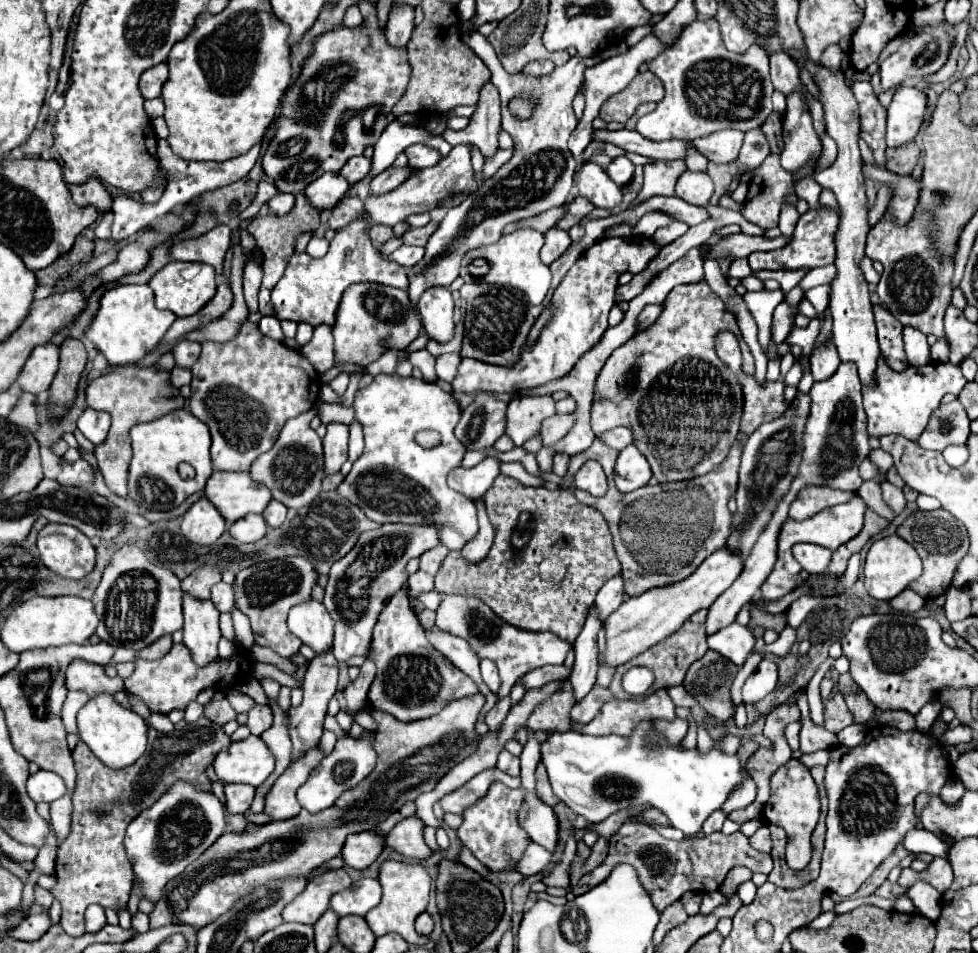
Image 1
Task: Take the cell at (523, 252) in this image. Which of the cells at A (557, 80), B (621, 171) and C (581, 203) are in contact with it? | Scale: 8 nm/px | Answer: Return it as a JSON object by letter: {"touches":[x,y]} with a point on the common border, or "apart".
{"A":{"touches":[474,249]},"B":"apart","C":"apart"}

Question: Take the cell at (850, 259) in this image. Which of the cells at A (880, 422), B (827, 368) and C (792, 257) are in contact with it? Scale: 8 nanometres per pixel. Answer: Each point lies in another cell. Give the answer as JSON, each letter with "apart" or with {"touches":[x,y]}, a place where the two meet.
{"A":{"touches":[876,369]},"B":{"touches":[836,348]},"C":{"touches":[833,238]}}

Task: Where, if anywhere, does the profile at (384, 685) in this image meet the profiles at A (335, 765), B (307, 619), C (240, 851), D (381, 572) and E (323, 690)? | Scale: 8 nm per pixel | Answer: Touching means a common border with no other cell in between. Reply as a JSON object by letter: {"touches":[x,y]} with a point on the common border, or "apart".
{"A":"apart","B":"apart","C":{"touches":[421,718]},"D":{"touches":[377,620]},"E":"apart"}

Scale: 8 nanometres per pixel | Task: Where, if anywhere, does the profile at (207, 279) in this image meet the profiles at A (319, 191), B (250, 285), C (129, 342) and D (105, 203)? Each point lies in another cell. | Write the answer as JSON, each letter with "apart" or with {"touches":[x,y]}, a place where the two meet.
{"A":"apart","B":"apart","C":{"touches":[155,304]},"D":"apart"}

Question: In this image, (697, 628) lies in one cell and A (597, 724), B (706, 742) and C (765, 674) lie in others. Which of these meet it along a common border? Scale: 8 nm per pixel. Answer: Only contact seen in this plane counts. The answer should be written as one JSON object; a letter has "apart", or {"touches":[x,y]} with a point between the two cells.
{"A":{"touches":[657,689]},"B":"apart","C":"apart"}

